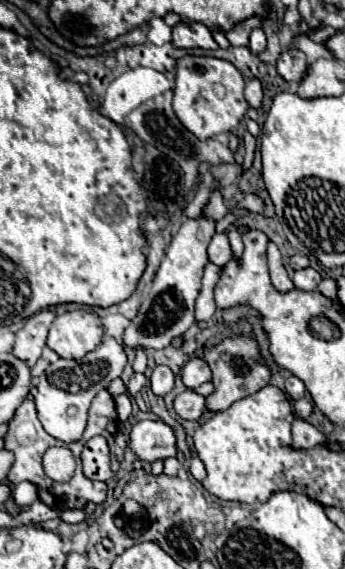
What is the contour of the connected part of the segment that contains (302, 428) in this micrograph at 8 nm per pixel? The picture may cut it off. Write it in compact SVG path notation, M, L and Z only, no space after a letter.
M297 418L293 422L293 444L297 448L313 448L323 442L325 442L325 436L313 424L309 424L307 420L301 420L301 418Z

